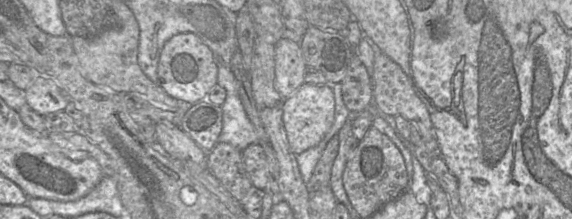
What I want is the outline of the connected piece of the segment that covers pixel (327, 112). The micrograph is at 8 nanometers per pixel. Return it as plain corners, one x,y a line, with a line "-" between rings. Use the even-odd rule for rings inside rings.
305,82
292,96
284,100
283,122
291,150
299,155
317,146
334,122
335,99
331,84

